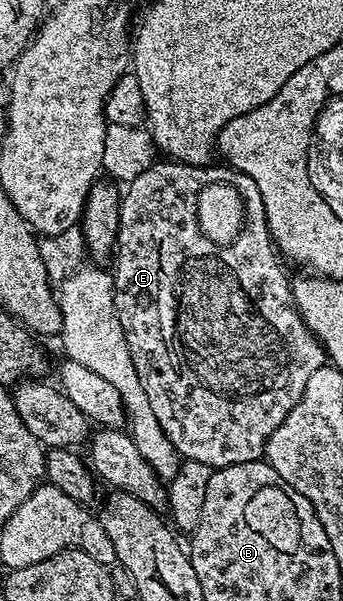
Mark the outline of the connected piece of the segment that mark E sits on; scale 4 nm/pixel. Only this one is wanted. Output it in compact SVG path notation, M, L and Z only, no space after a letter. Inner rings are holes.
M159 159L148 169L141 171L137 179L126 182L119 199L119 234L115 240L113 276L117 319L125 331L125 343L129 347L137 379L141 379L141 387L145 387L145 399L149 399L153 415L157 415L161 431L165 431L180 458L187 460L188 457L199 465L208 465L208 470L214 471L237 463L258 461L264 456L267 441L273 431L277 431L277 427L285 423L285 415L289 415L289 411L297 407L301 395L305 395L305 383L309 383L313 371L324 365L325 354L319 340L307 330L307 324L303 322L299 310L295 307L291 285L279 263L280 254L271 240L265 203L261 199L261 191L257 191L257 183L253 183L249 175L237 173L230 167L211 168L185 165L174 159Z

